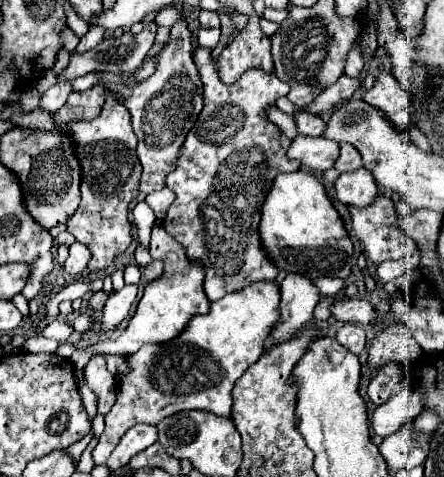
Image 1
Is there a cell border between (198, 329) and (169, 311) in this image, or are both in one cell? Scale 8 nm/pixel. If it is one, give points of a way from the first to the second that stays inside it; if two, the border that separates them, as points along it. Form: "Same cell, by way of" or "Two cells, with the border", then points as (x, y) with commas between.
Two cells, with the border (127, 357), (136, 354), (147, 344), (164, 344), (173, 340), (173, 338), (177, 338), (188, 326), (191, 318), (210, 312), (210, 302)

